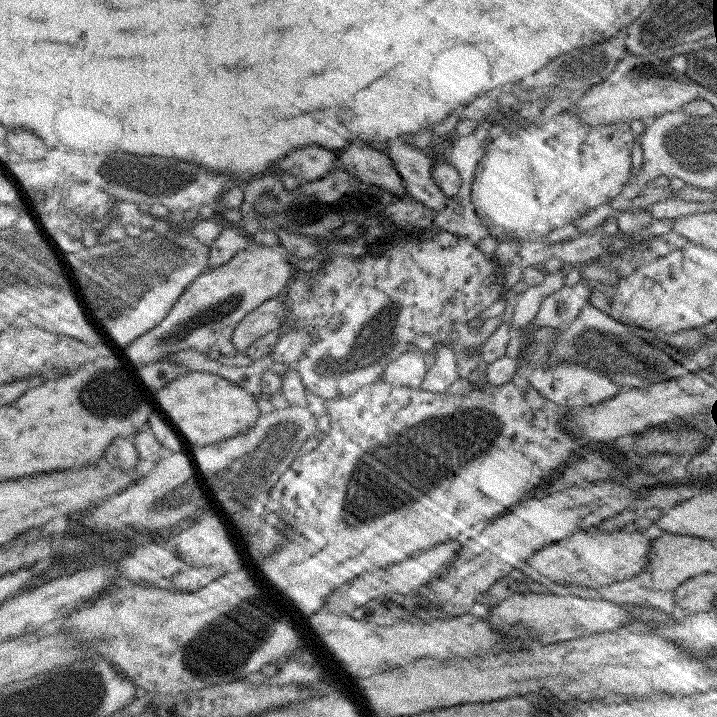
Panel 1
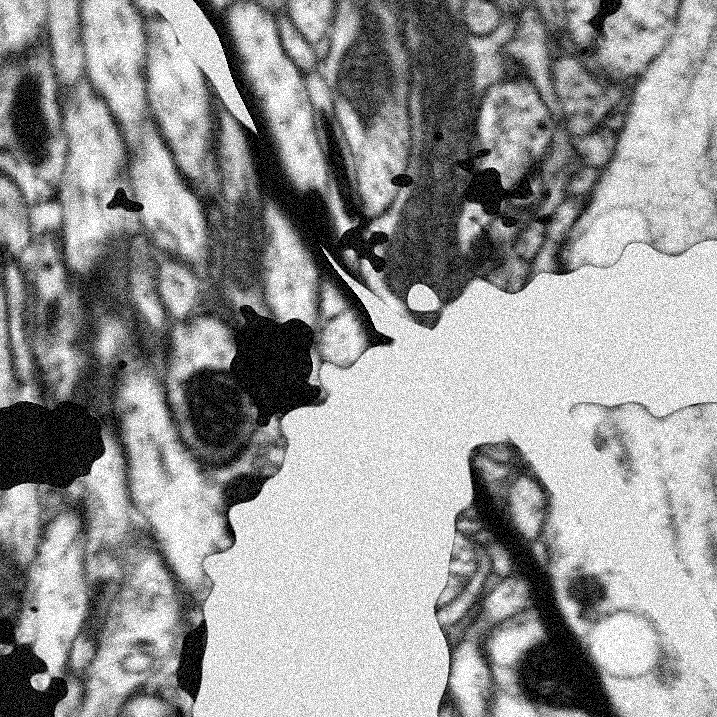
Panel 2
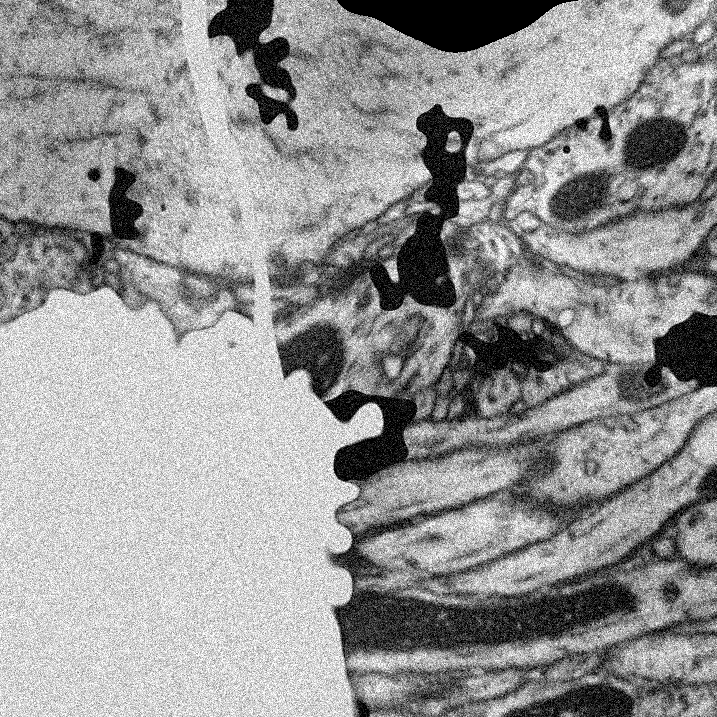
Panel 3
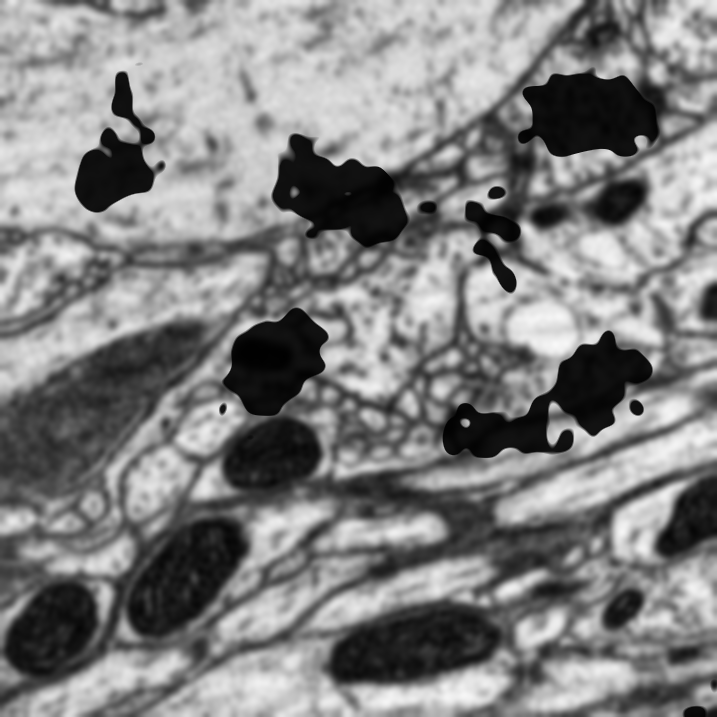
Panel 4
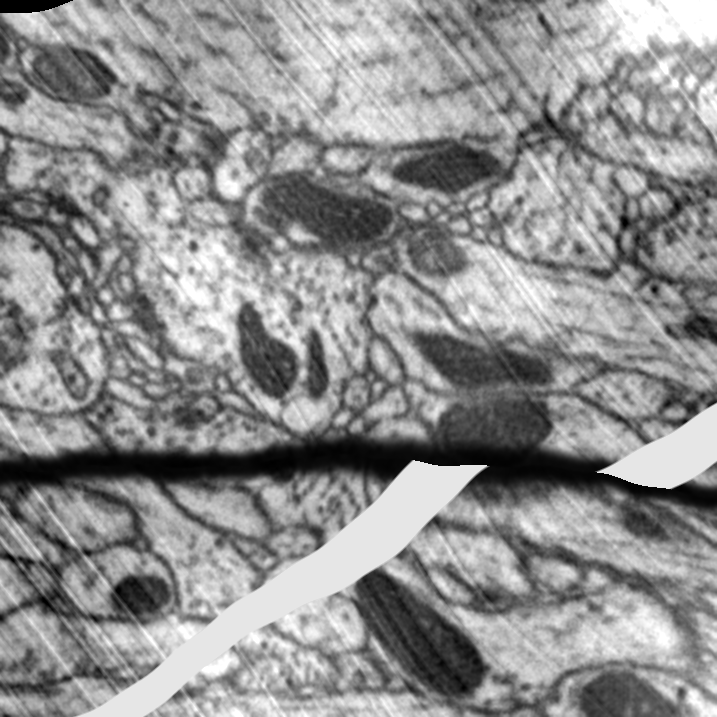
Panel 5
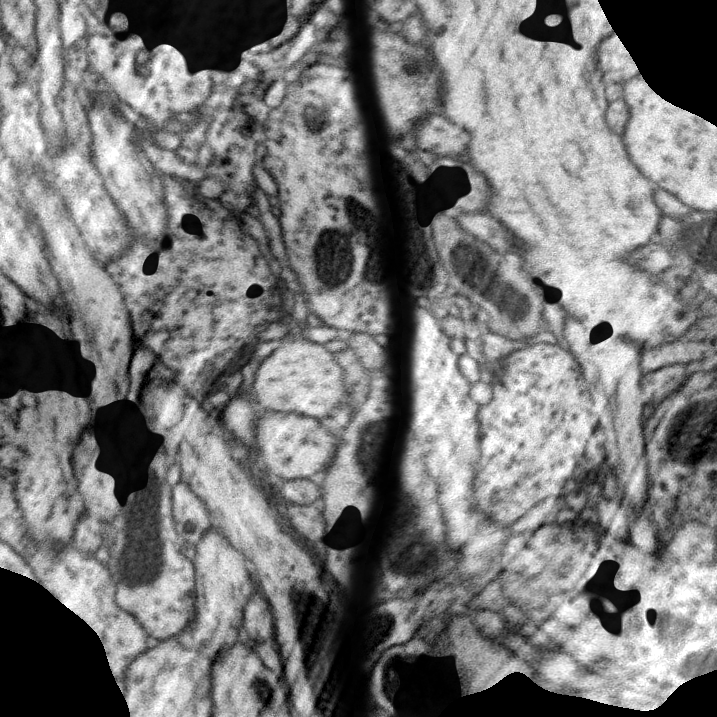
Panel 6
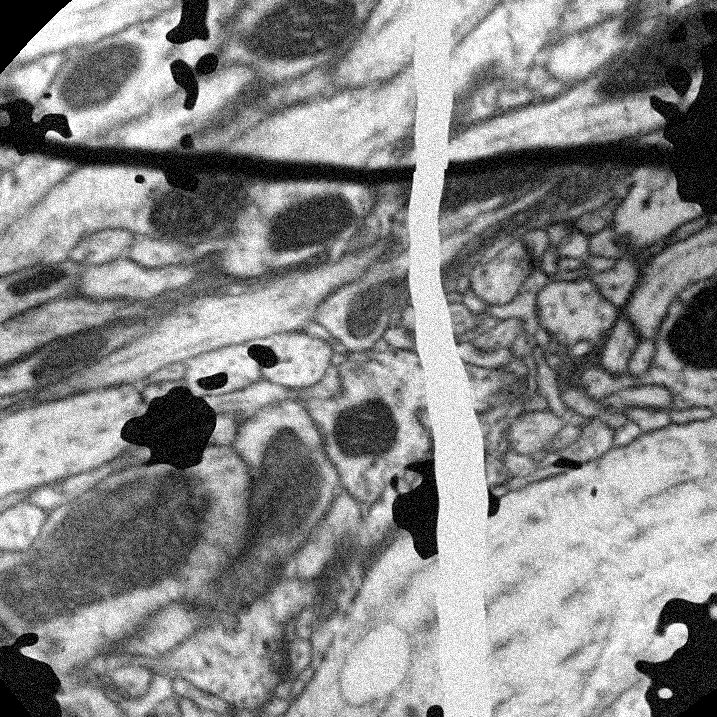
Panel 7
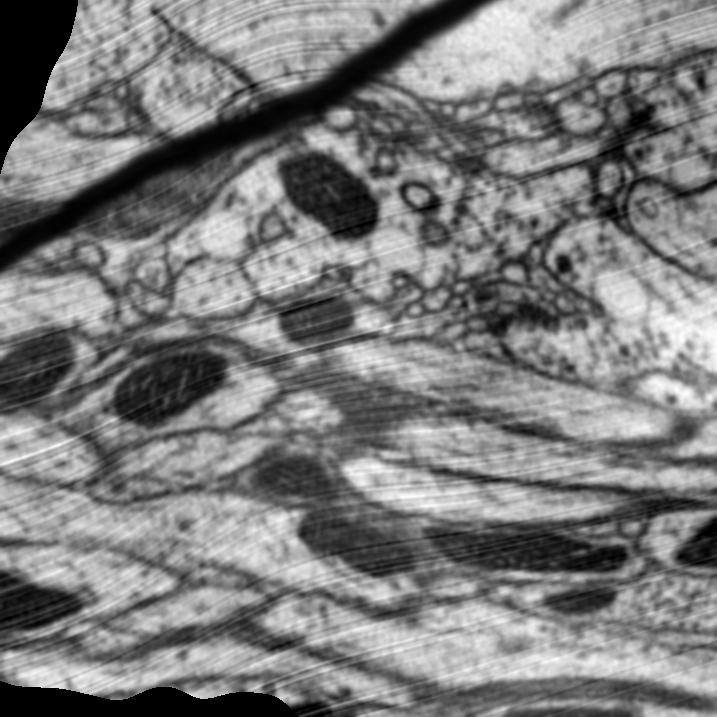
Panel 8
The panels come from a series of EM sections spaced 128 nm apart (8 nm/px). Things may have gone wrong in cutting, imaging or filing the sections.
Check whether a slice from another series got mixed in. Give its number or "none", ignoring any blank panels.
none

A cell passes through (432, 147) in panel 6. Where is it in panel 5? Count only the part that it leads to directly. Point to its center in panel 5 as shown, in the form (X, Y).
(244, 158)

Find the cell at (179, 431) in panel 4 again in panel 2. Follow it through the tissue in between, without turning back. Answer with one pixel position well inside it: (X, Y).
(355, 342)

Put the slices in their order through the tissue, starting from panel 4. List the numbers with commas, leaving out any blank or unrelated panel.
4, 8, 3, 7, 2, 1, 5, 6

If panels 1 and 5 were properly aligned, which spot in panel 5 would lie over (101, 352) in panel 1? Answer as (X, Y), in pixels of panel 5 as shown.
(539, 387)

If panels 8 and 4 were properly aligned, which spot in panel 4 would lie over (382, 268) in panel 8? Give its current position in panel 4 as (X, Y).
(313, 392)

